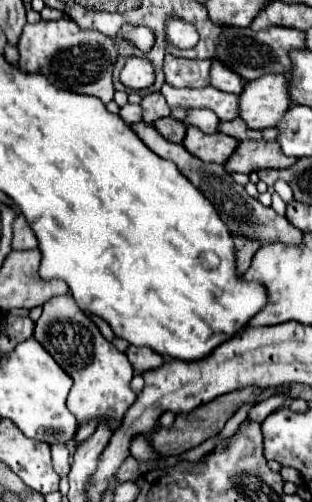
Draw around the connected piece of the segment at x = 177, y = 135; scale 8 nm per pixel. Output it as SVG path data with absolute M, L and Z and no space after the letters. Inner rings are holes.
M163 117L163 119L155 121L153 127L157 127L157 131L159 131L165 139L169 139L171 143L181 143L181 141L183 141L183 135L185 135L185 129L187 129L185 123L177 123L177 121L171 119L171 117Z

